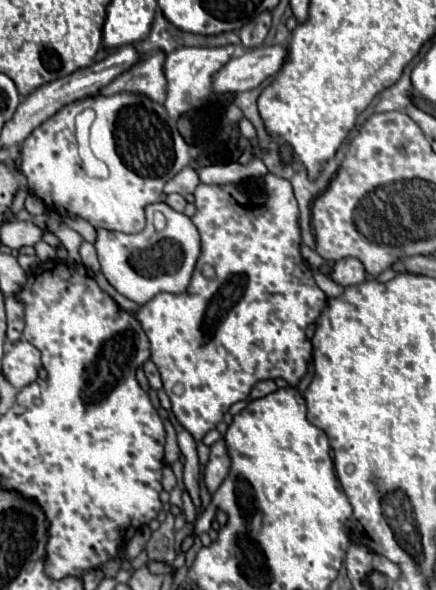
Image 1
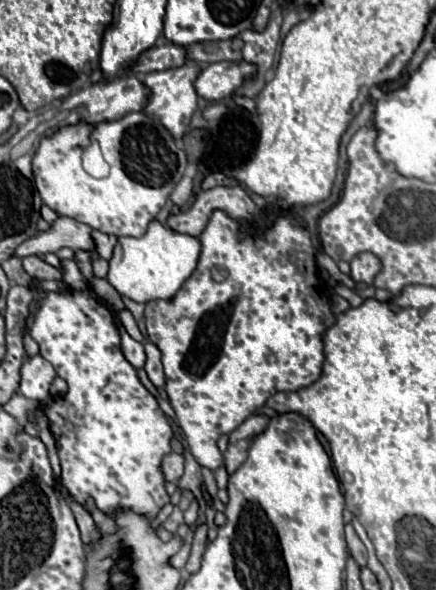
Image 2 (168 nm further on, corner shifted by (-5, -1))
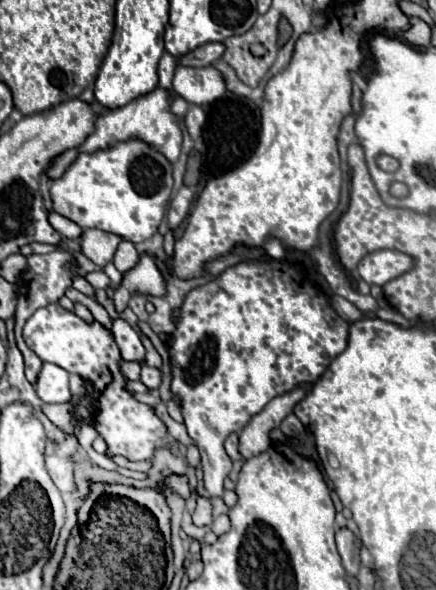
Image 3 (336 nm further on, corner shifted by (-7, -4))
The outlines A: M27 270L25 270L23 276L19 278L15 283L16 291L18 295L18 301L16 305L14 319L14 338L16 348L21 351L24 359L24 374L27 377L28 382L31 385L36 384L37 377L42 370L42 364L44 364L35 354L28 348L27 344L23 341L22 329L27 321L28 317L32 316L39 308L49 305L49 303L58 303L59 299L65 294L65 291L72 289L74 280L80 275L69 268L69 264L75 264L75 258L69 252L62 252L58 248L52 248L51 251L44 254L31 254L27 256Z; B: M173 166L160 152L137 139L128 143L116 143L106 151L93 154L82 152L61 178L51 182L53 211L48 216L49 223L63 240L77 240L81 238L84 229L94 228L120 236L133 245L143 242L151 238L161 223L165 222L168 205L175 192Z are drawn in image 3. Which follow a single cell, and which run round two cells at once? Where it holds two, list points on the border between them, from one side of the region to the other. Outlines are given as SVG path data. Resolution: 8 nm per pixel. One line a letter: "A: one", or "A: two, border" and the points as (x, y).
A: one
B: two, border (53, 211), (72, 219), (83, 229)

